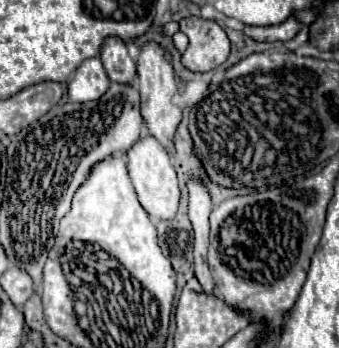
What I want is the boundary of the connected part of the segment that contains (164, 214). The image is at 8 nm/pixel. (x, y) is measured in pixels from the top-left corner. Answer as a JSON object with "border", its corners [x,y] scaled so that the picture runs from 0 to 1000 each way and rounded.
{"border":[[[425,388],[389,417],[389,428],[378,428],[372,451],[378,451],[378,503],[389,514],[389,532],[431,612],[454,635],[507,629],[525,606],[531,549],[525,549],[525,514],[519,514],[519,491],[513,491],[501,440],[472,417],[472,405],[460,405],[460,394]]]}

